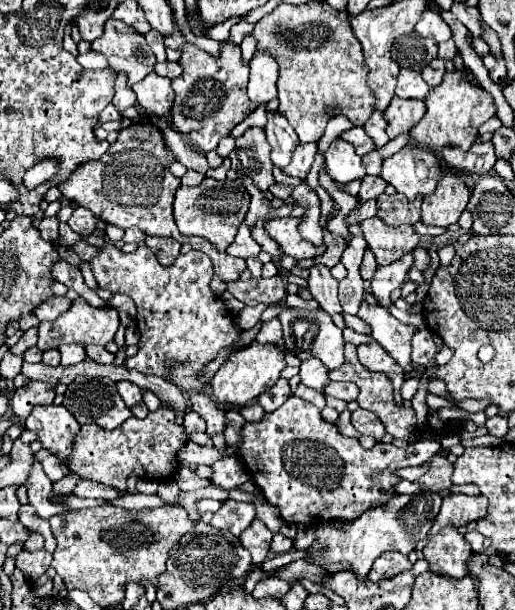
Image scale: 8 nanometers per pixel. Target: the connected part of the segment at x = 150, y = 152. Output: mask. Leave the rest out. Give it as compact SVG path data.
M134 123L128 129L120 129L118 139L98 161L90 161L84 163L84 167L78 167L78 171L72 173L68 181L58 183L58 189L68 201L74 201L80 207L90 209L98 219L106 223L118 225L122 229L138 227L146 235L174 237L180 243L190 243L192 249L204 251L212 259L214 273L224 283L236 281L240 273L246 269L244 259L216 251L216 247L212 247L212 243L208 243L202 237L180 235L172 213L174 193L180 187L180 179L168 171L168 165L172 161L174 155L166 147L160 129L154 127L152 123Z

